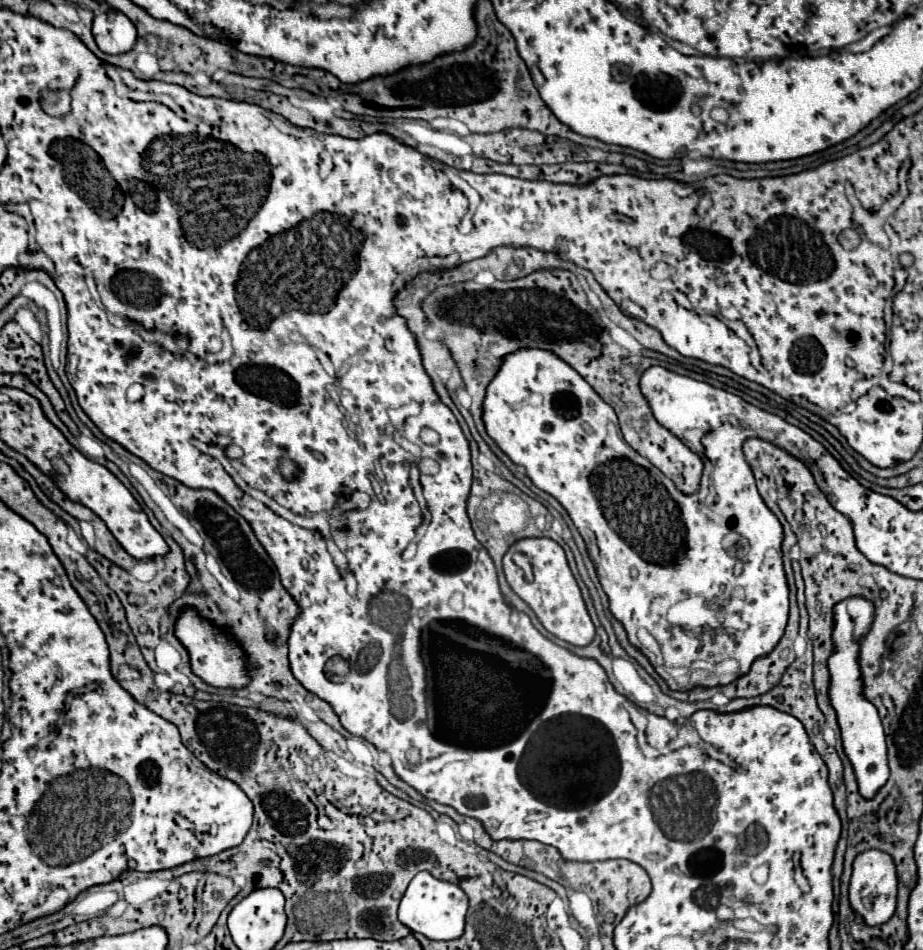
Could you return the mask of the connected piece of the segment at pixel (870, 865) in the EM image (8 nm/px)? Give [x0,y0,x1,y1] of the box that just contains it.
[849,849,897,926]

